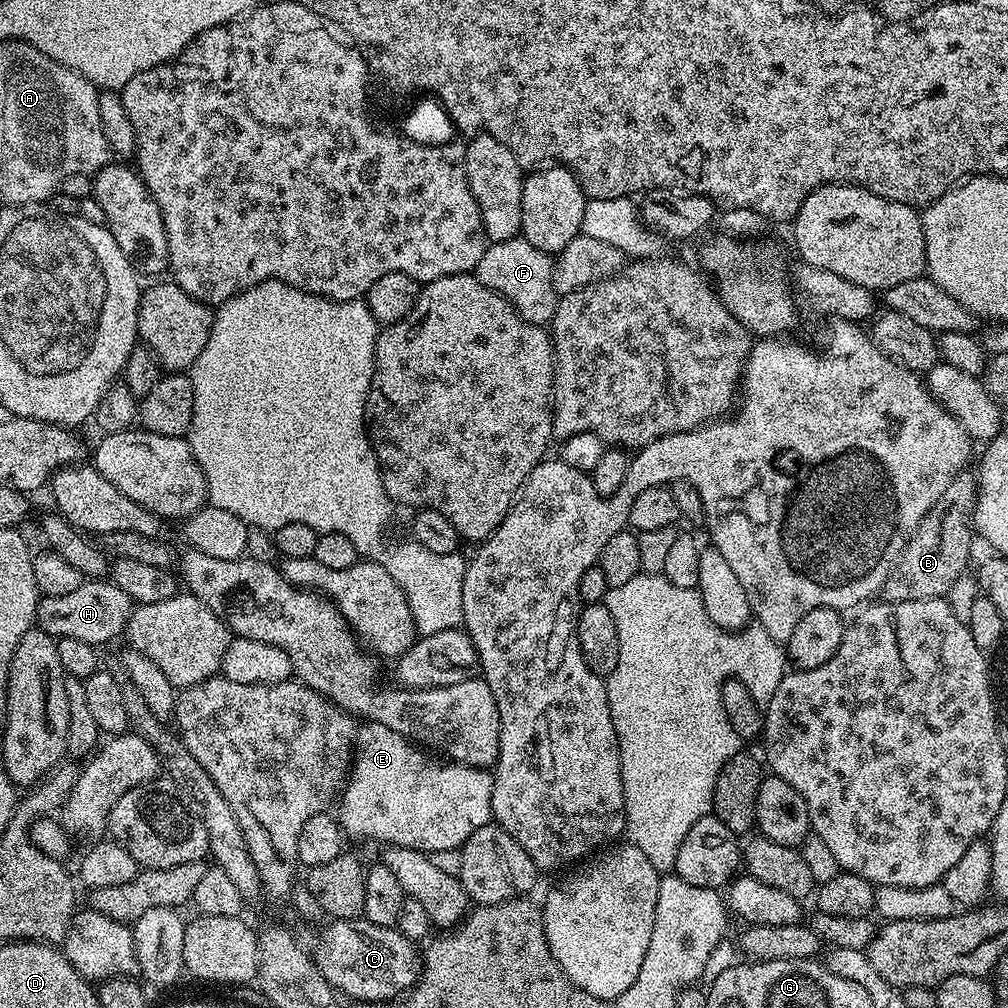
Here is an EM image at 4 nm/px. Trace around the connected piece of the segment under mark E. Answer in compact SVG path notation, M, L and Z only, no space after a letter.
M361 723L356 730L350 775L339 801L338 819L345 837L377 840L380 846L397 844L429 854L463 848L474 830L492 820L493 773L468 764L439 764L431 758L436 759L390 726Z

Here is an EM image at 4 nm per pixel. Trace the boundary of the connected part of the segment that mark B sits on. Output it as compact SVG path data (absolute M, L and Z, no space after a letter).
M971 470L959 472L954 482L946 486L942 498L938 498L926 518L922 518L918 530L914 530L904 553L900 555L899 562L886 578L882 589L885 601L897 604L947 597L954 582L958 582L958 578L969 571L968 559L972 556L972 540L974 541L974 525L970 513L976 506L977 487L977 473Z

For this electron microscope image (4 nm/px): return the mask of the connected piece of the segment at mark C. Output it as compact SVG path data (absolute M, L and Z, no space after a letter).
M363 918L332 920L330 926L328 944L318 945L316 952L314 948L314 959L337 993L345 992L353 1002L378 1002L395 1000L416 985L422 971L417 945L395 928L374 926Z

